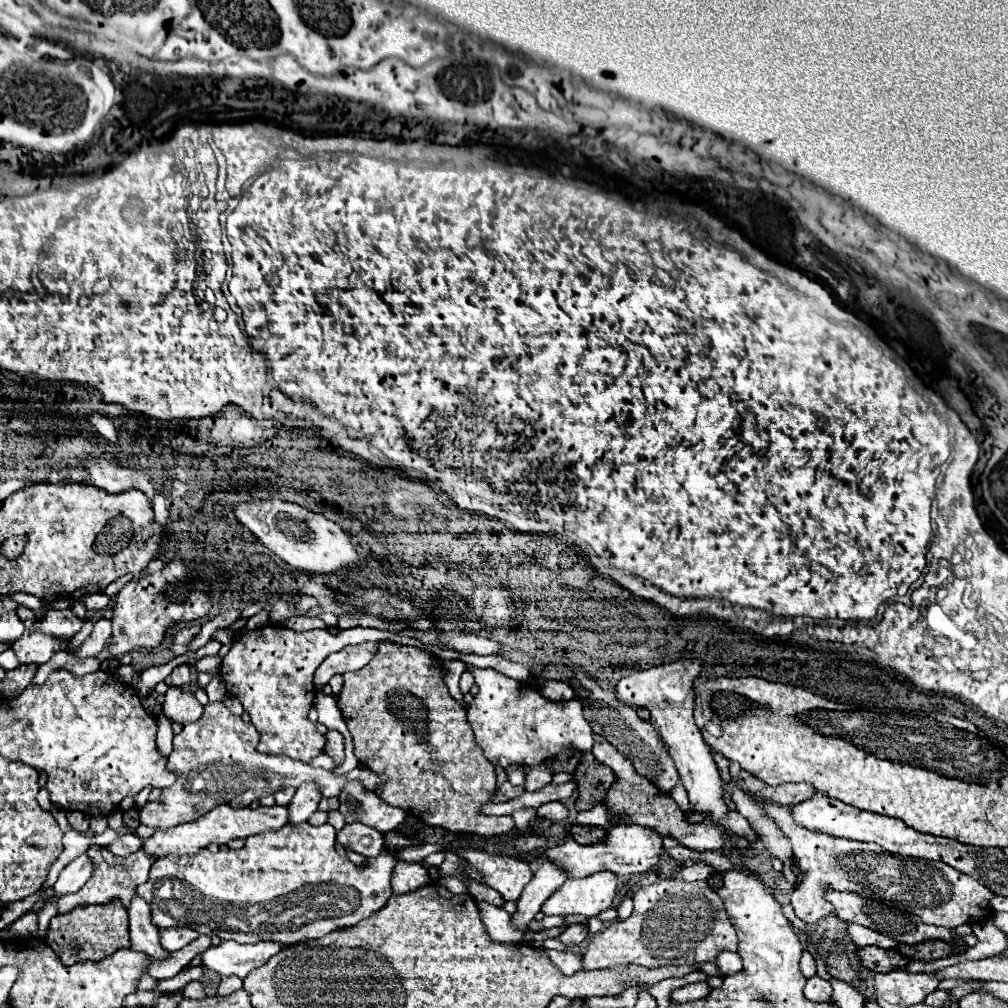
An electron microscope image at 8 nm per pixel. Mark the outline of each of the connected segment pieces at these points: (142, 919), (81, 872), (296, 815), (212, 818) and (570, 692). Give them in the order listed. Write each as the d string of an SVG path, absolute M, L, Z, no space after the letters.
M133 896L131 904L129 904L129 930L131 930L131 948L137 952L143 952L151 958L167 958L171 956L167 950L161 948L159 944L159 934L157 934L157 926L151 922L151 914L149 914L149 906L147 902L143 902L143 898Z
M87 854L79 856L69 866L65 866L63 872L59 874L59 878L53 886L55 896L65 896L65 894L81 890L83 884L91 878L91 874L93 874L93 862L89 860Z
M307 782L297 788L293 802L289 808L289 824L301 824L305 822L319 806L319 800L323 798L317 782Z
M217 806L215 810L203 814L195 822L179 824L171 830L157 830L155 836L145 840L143 850L151 856L167 856L167 854L197 854L201 848L207 848L209 844L217 842L219 846L227 846L235 838L249 838L259 832L267 830L281 830L287 824L287 808L285 806L259 806L259 808L239 808L233 810L231 806Z
M545 680L541 686L541 694L545 694L553 702L565 702L575 698L575 690L567 682L559 682L559 680L553 680L553 682Z

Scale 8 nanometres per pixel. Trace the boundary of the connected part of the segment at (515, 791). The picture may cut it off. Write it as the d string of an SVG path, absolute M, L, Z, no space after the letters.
M505 782L503 786L497 786L495 792L493 792L493 802L507 802L515 796L521 796L523 794L523 788L521 786L513 786L511 782Z

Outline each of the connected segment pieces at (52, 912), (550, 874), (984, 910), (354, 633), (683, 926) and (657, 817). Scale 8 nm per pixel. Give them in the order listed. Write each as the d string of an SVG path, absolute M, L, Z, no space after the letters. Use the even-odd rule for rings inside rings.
M49 900L49 902L39 910L39 914L37 914L37 924L39 924L37 938L45 940L47 930L49 930L49 922L51 922L51 918L53 918L53 916L57 916L57 914L59 914L59 908L57 908L55 900Z
M543 860L535 870L529 886L521 892L517 900L517 912L513 916L513 924L519 930L527 930L527 924L541 910L543 902L551 896L551 892L559 890L565 880L567 880L567 874L563 874L559 866L551 866L551 862Z
M757 800L757 804L763 808L763 814L771 818L775 826L789 838L795 862L805 872L805 880L797 884L791 894L791 906L795 910L795 916L801 918L805 924L819 922L833 912L833 906L823 898L825 886L831 886L839 892L857 892L883 904L903 908L911 914L917 914L925 924L943 928L971 924L989 914L989 900L993 898L993 892L975 878L957 872L949 864L897 856L877 844L863 844L857 840L819 834L807 830L805 826L799 826L791 818L789 808L775 806L763 800Z
M263 626L259 630L251 630L239 636L221 664L221 678L227 686L227 692L241 700L245 712L251 716L259 732L257 750L263 754L285 754L299 762L311 762L325 748L325 736L317 732L315 724L309 722L307 714L315 700L313 674L319 664L331 654L339 652L345 646L357 645L366 641L391 641L399 645L413 646L430 652L438 657L459 659L477 668L493 668L507 677L519 682L527 682L531 675L523 664L514 663L501 656L479 656L462 654L452 649L423 644L418 640L398 636L390 631L375 628L356 627L340 631L332 635L325 630L309 630L309 632L293 632L281 626Z
M667 878L655 882L651 886L643 886L633 896L635 908L633 914L625 920L615 920L603 932L595 934L585 956L583 970L603 970L615 968L619 964L637 964L645 968L659 968L671 964L695 964L695 962L715 962L719 952L737 950L737 934L731 920L725 914L723 902L715 890L709 888L707 882L683 882L675 878Z
M593 734L595 746L593 746L593 756L615 770L617 780L613 782L613 786L607 792L604 804L608 807L612 820L615 822L623 822L623 824L641 824L647 828L655 828L661 836L673 836L677 842L681 842L683 846L691 848L691 850L723 850L723 846L727 846L727 842L731 842L731 846L735 848L747 848L751 844L741 842L739 834L733 834L727 828L715 826L711 820L699 822L699 824L691 824L687 820L683 820L683 812L679 810L679 806L675 804L675 800L659 790L655 784L651 784L647 778L643 778L641 774L637 774L637 770L633 768L633 764L611 744L607 742L601 734Z

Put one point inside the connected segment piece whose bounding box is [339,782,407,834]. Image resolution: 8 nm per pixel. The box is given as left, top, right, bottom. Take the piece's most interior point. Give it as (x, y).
(357, 805)

